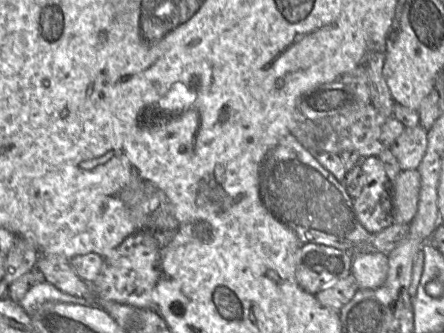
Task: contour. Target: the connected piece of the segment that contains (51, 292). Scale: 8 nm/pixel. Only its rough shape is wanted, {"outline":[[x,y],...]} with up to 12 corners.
{"outline":[[44,281],[18,303],[28,314],[45,302],[92,306]]}

